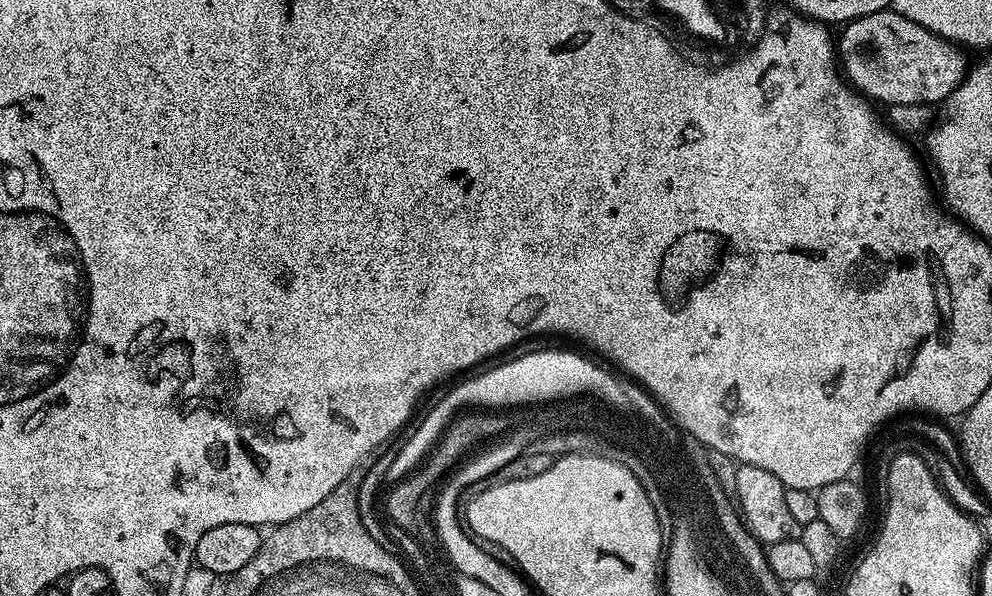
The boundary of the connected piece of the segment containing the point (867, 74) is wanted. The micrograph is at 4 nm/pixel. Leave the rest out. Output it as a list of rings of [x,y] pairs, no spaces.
[[[885,10],[866,14],[848,21],[839,32],[838,64],[847,83],[877,105],[936,106],[936,103],[947,101],[953,90],[964,81],[965,53],[949,40],[943,40],[897,12]]]

